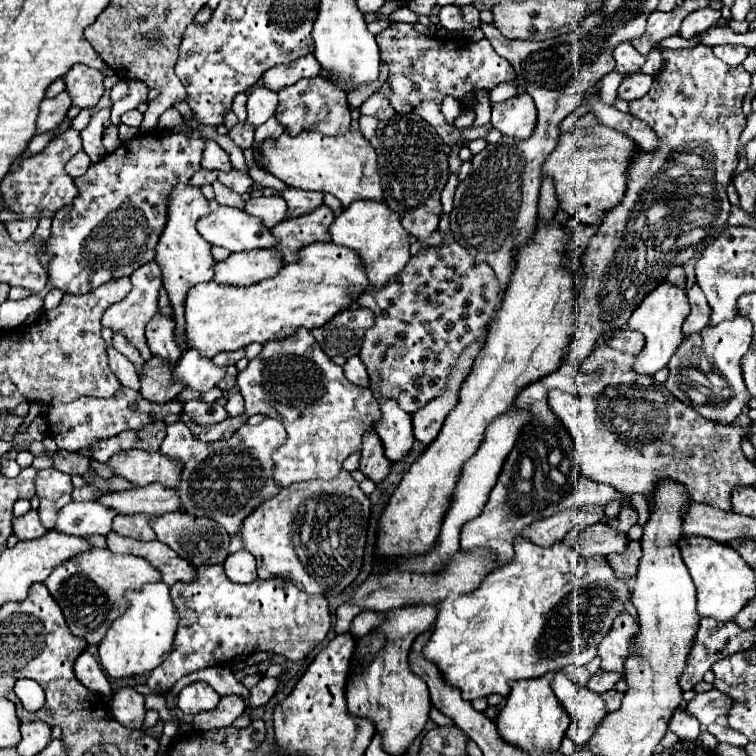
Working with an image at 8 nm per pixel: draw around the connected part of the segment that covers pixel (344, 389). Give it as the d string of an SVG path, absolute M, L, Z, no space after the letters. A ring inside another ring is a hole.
M299 328L283 340L265 342L261 354L239 372L237 386L245 398L245 416L261 412L283 422L287 430L285 446L273 454L279 486L313 478L333 480L341 472L343 460L361 448L361 436L377 420L373 392L353 386L307 328Z

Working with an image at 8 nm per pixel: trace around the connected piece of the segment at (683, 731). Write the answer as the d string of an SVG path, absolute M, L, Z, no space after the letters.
M673 712L669 720L669 730L675 732L681 740L697 740L701 732L697 718L691 718L687 712Z

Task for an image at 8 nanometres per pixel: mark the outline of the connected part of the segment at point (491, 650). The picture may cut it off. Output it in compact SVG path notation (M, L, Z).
M517 536L515 538L515 544L513 544L513 558L509 564L497 568L495 572L491 572L479 588L475 588L473 592L467 592L467 594L449 594L443 602L441 602L441 614L437 618L437 626L433 628L433 634L425 646L425 656L443 672L445 680L459 688L463 698L465 700L475 700L479 696L489 696L489 694L501 694L501 696L507 696L511 692L511 686L509 682L513 680L523 680L523 678L539 678L547 672L557 672L557 670L563 670L565 666L569 664L587 664L591 662L595 656L597 656L597 646L601 644L601 640L609 634L611 626L613 626L613 620L625 612L625 602L631 600L631 590L627 588L627 584L623 580L619 580L613 572L613 568L609 566L607 562L607 556L581 556L571 544L567 544L565 540L561 542L555 542L553 546L549 548L543 548L543 546L537 546L533 544L529 538L523 538L523 536Z

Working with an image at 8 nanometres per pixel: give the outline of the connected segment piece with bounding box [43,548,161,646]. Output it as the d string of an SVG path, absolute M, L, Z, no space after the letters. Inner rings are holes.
M93 548L65 560L61 566L55 566L43 584L61 606L71 632L75 636L83 636L93 646L101 642L113 618L117 618L117 614L125 610L123 592L127 588L137 590L145 582L157 582L157 580L161 580L157 570L153 570L153 566L143 558L113 554L111 550L105 550L105 548ZM75 574L77 574L77 580L69 580ZM119 600L121 600L121 608L119 608Z

